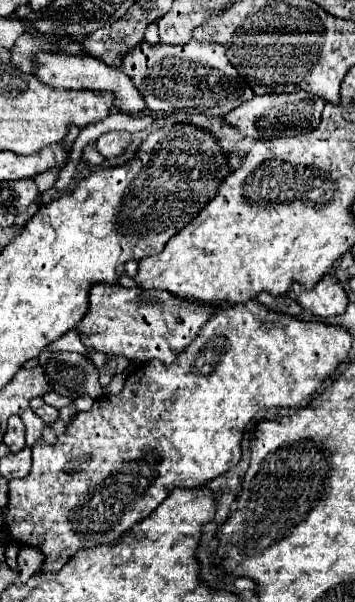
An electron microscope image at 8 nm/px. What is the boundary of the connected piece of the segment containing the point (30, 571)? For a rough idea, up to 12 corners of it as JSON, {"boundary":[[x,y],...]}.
{"boundary":[[21,546],[21,582],[33,578],[45,562],[41,550]]}

